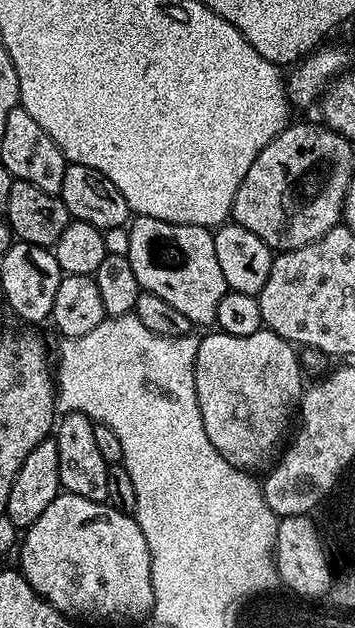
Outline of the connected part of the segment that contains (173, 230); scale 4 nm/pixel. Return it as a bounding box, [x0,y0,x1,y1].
[127,216,229,326]

